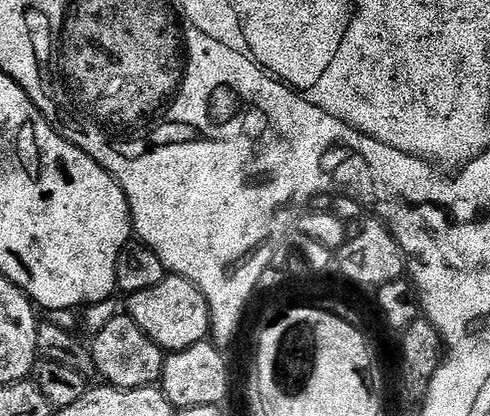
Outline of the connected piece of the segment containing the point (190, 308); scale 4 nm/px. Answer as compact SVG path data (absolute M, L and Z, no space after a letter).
M165 275L158 286L150 286L150 290L142 290L138 294L128 296L127 315L148 337L163 348L165 353L181 352L195 344L205 343L209 339L212 327L212 311L203 294L194 282L181 276Z

